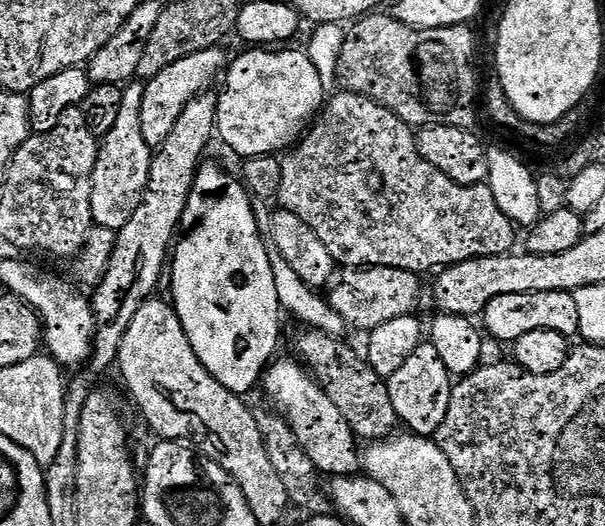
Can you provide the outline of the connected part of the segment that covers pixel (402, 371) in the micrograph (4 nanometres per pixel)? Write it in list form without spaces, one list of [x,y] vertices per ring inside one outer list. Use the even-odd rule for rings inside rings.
[[[422,342],[395,370],[393,376],[388,377],[389,386],[389,407],[392,415],[397,416],[406,424],[408,431],[414,436],[436,437],[439,426],[443,426],[443,418],[447,418],[447,406],[451,402],[454,381],[451,379],[450,372],[443,364],[442,358],[435,350],[435,346],[430,342]]]

